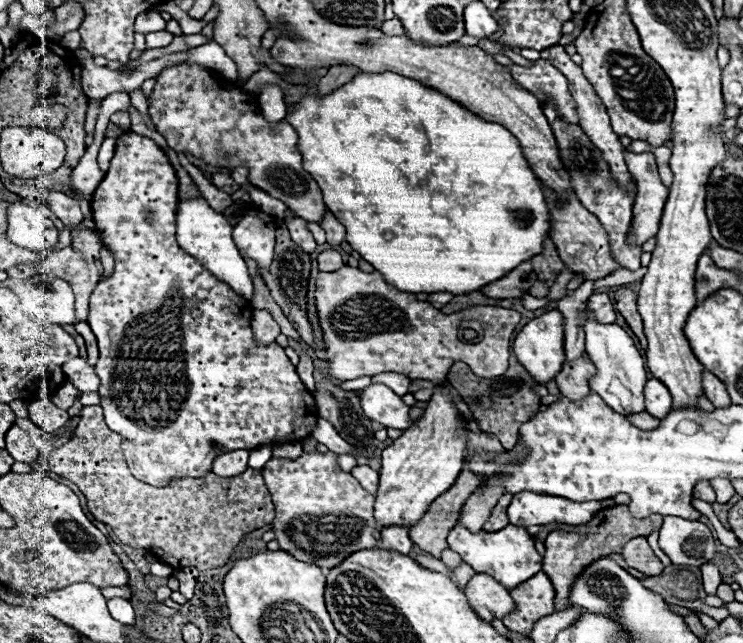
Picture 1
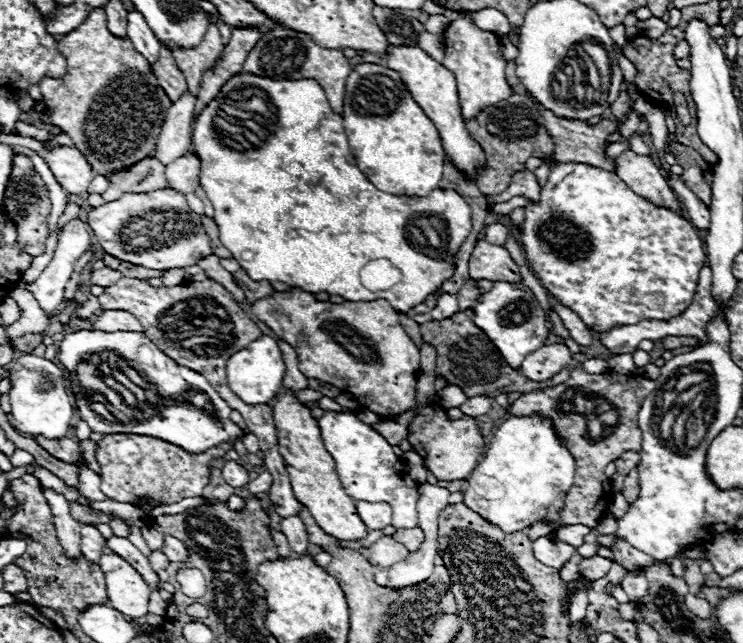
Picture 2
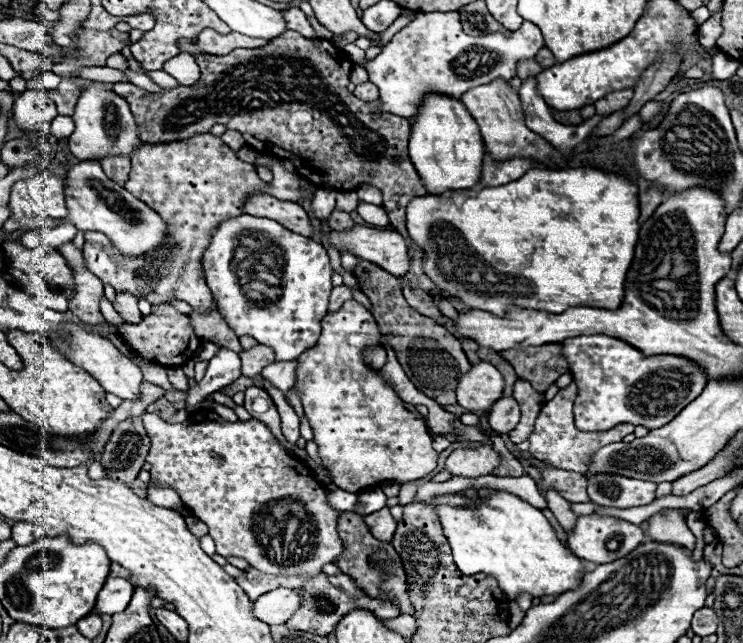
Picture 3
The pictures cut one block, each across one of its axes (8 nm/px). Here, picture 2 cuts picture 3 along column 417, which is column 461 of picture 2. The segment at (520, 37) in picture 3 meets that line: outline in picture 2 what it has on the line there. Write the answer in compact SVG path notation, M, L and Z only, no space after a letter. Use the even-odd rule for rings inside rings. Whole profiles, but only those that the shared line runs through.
M460 14L458 20L448 24L444 32L444 44L446 44L446 54L442 64L456 76L460 110L464 118L472 118L486 106L492 106L512 96L512 90L504 78L506 62L500 54L500 42L494 32L478 30L470 18Z

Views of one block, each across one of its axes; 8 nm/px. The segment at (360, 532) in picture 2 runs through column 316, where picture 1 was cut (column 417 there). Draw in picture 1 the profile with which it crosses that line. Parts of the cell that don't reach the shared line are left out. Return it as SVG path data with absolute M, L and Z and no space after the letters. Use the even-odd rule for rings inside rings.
M436 390L426 406L426 414L408 428L398 440L394 440L392 446L382 450L382 468L380 468L380 486L376 492L376 504L374 504L374 518L380 526L406 526L412 528L416 522L422 520L424 512L436 500L440 494L444 494L452 484L456 482L458 474L464 466L464 454L466 454L466 428L458 426L460 412L452 404L452 398L444 392Z

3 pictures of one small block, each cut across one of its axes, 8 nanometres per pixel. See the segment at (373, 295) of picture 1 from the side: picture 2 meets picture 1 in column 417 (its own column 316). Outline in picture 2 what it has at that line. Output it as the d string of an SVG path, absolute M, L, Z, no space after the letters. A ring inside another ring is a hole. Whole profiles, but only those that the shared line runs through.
M292 288L286 292L274 292L266 298L256 300L250 304L250 312L262 320L272 332L292 344L296 348L298 360L300 360L300 372L308 378L316 378L322 382L328 382L340 390L348 390L354 394L358 404L364 410L374 412L382 420L394 420L396 416L416 410L416 382L418 382L418 370L420 370L420 350L414 344L414 340L404 332L398 312L384 300L370 300L370 302L344 302L344 304L332 304L332 302L320 302L314 298L314 294L304 292L302 288Z

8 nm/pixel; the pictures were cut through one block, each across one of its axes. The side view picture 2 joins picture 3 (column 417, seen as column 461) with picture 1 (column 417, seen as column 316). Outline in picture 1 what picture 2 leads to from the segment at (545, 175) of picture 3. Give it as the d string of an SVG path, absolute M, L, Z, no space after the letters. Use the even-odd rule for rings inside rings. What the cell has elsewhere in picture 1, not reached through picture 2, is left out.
M394 72L358 74L348 84L324 98L316 96L316 88L316 82L314 86L308 86L310 94L300 100L298 108L288 110L284 120L298 130L298 148L304 156L304 170L310 172L318 182L328 210L346 226L348 244L380 274L384 274L388 284L396 286L402 292L450 292L454 296L470 294L494 280L500 280L504 274L512 272L516 266L528 262L532 256L538 256L542 252L542 244L546 238L550 238L552 228L550 208L546 204L536 174L522 154L520 142L504 126L484 122L478 116L472 116L472 112L468 112L466 108L460 108L460 104L456 104L454 100L448 100L448 96L440 96L440 92L424 88L420 86L420 82L408 80Z

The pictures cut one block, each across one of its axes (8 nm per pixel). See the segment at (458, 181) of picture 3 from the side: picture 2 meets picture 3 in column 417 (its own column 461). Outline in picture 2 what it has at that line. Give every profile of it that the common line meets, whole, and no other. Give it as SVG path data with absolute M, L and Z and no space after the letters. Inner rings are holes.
M388 46L388 54L384 56L386 66L400 72L400 78L404 80L406 88L410 90L412 98L424 108L426 116L436 124L444 150L450 156L450 160L470 178L476 178L476 164L484 162L484 154L464 128L464 116L460 114L460 102L458 102L458 90L456 90L456 78L450 70L446 70L438 60L428 56L420 46Z

